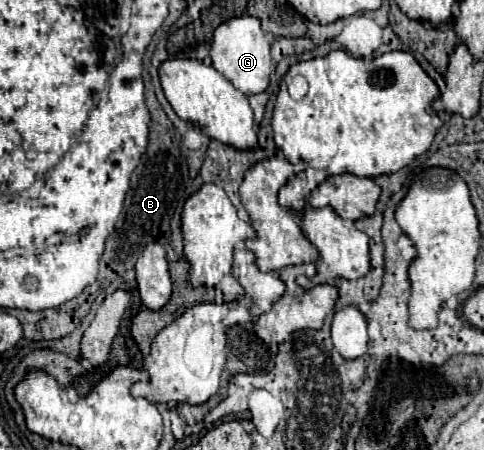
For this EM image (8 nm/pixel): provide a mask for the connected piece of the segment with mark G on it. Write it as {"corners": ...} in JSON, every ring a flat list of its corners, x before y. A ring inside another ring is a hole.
{"corners":[[233,17,221,23,211,41,211,61,213,67,229,79,243,95,263,93,269,87,271,75,271,53,269,53,269,39,261,31,259,19,255,17]]}

